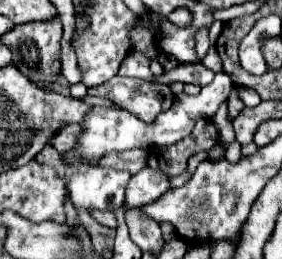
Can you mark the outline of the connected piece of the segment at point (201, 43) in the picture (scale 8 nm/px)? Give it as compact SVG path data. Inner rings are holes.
M204 27L202 31L198 31L198 35L194 35L194 39L196 39L196 53L198 53L198 57L204 57L206 51L208 51L208 47L210 47L208 29Z

